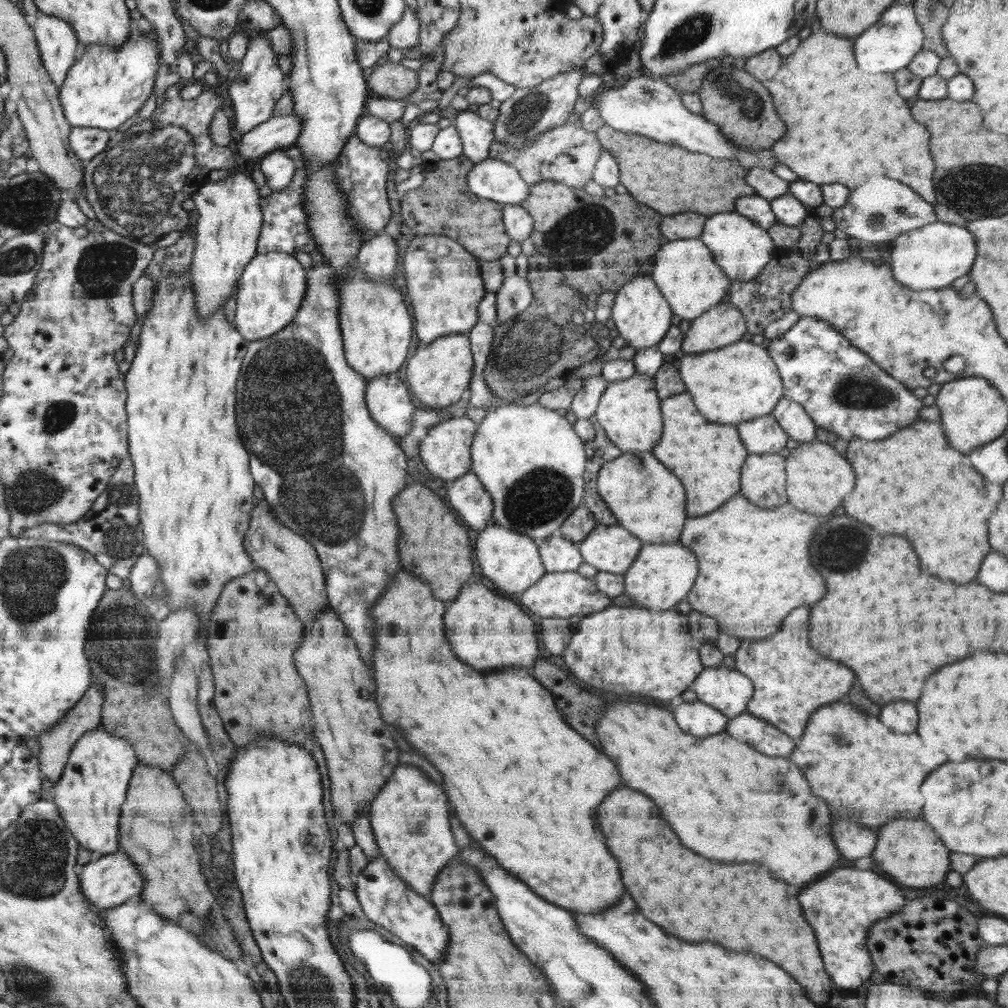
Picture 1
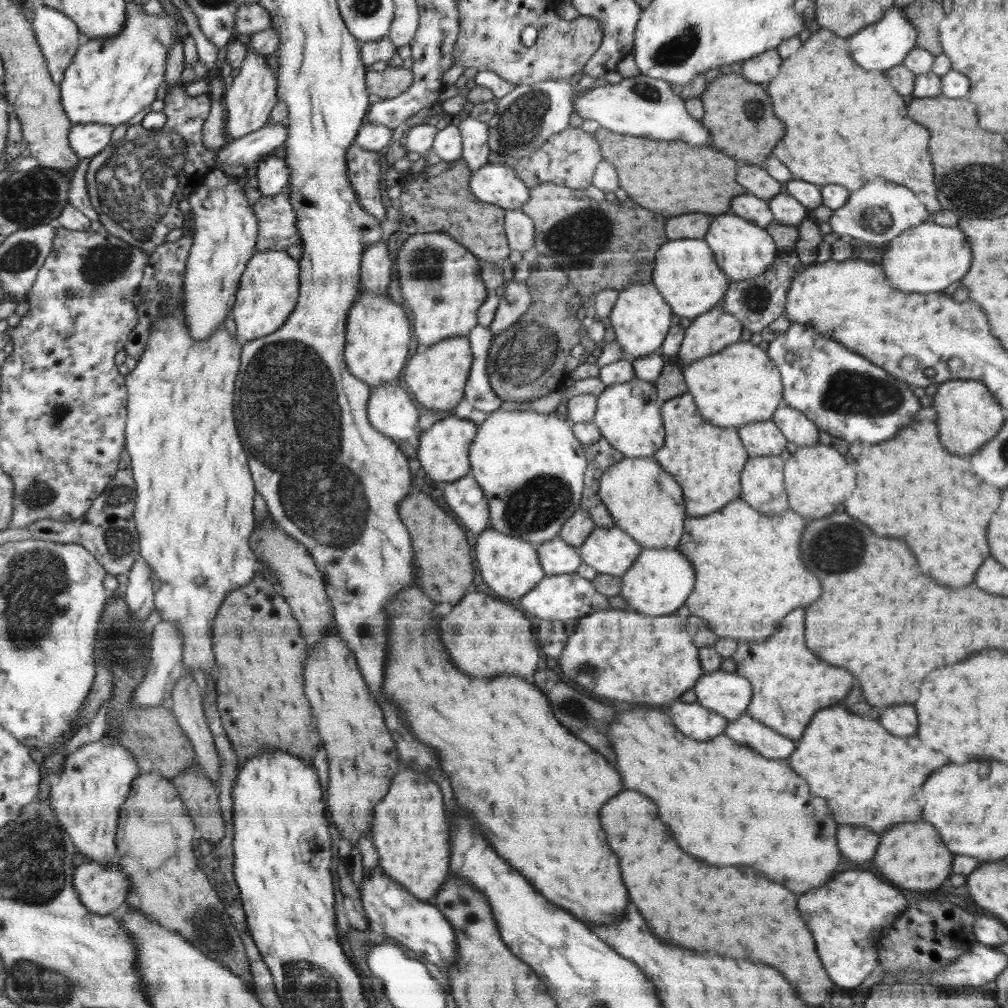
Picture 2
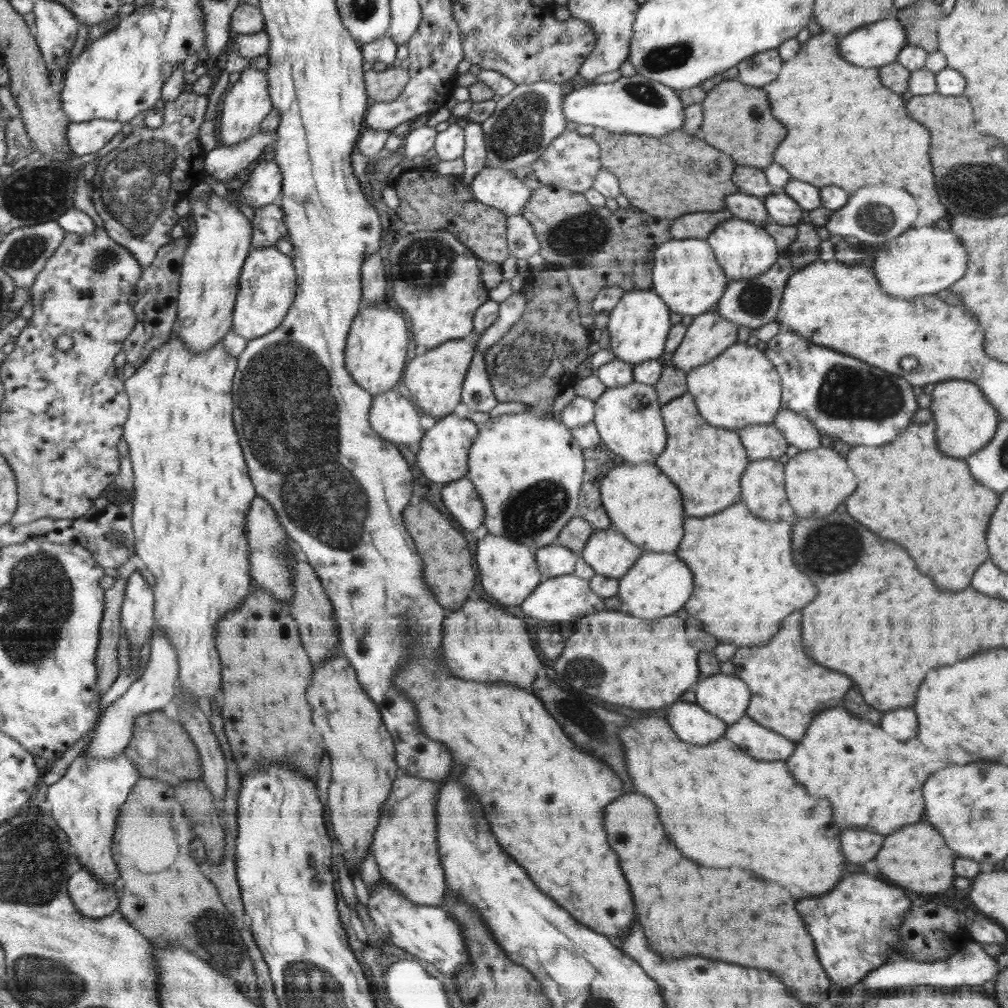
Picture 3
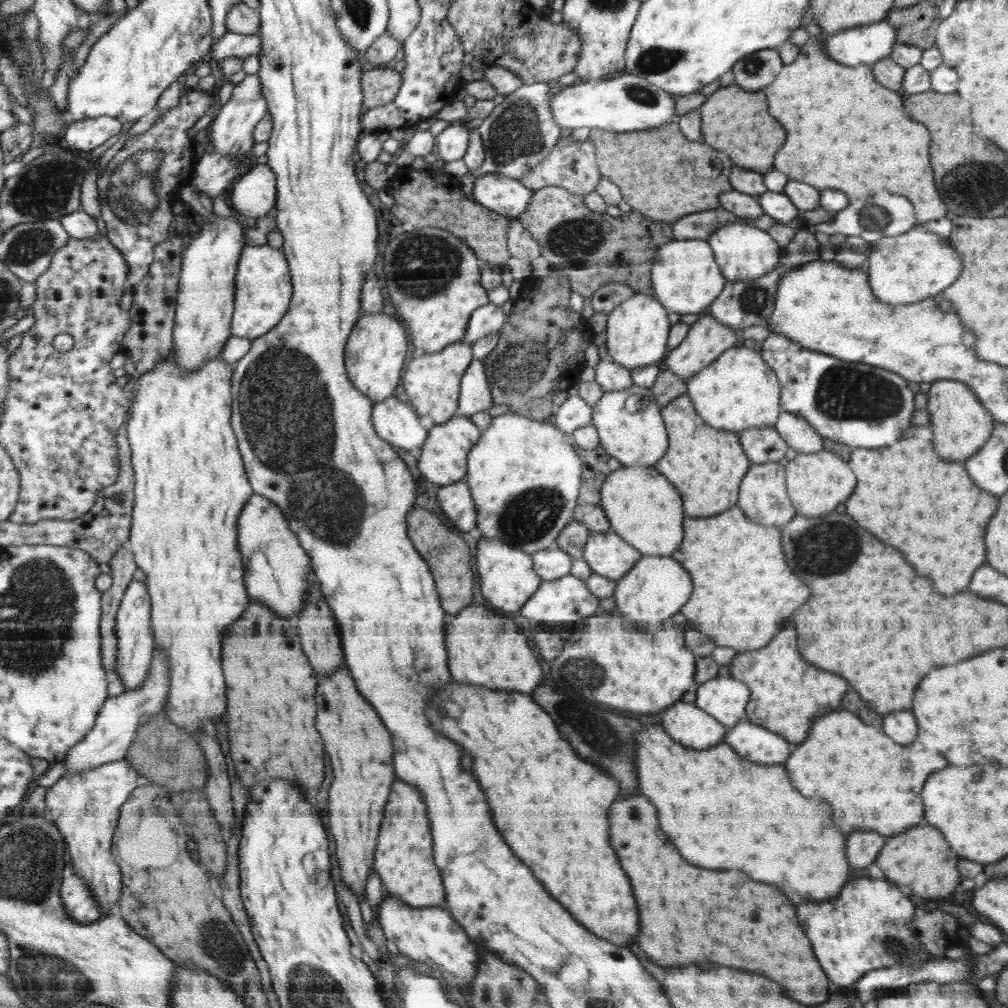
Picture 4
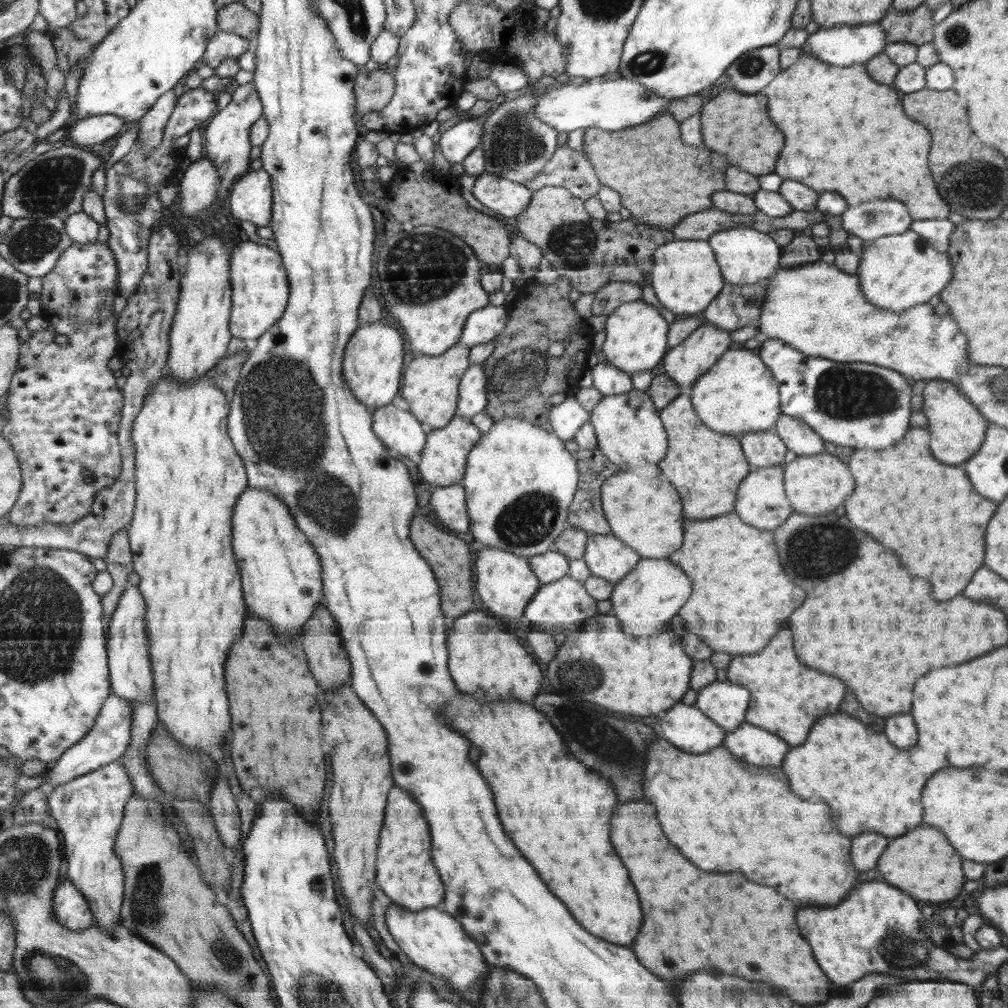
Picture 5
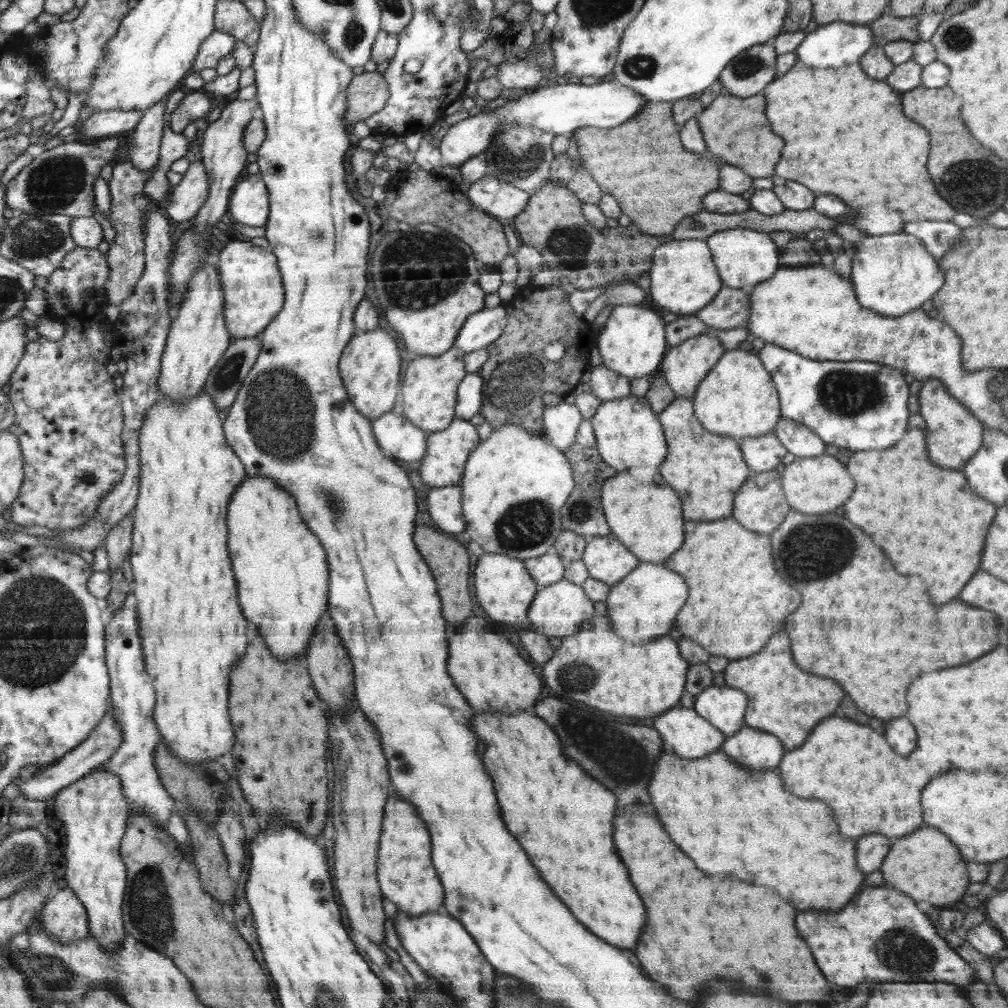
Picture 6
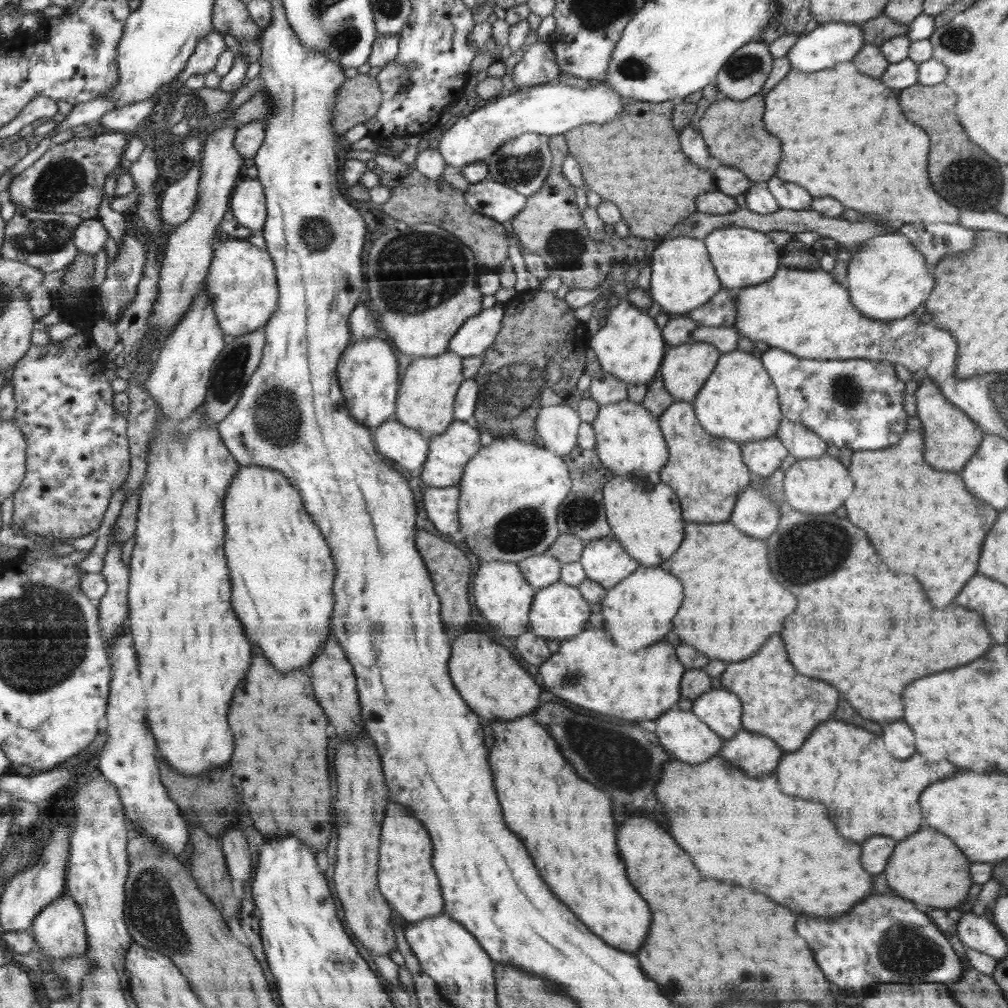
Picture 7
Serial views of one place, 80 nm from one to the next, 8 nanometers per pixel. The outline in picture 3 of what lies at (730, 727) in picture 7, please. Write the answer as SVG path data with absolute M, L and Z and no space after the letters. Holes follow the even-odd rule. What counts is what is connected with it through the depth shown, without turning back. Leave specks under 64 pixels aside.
M716 674L699 679L693 687L696 703L706 712L732 725L746 714L751 693L741 678L728 674Z

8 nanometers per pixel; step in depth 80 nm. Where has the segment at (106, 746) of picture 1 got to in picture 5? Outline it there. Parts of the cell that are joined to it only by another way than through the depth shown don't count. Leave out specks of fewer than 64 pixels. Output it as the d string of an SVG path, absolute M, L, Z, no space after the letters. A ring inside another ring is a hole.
M112 761L92 772L76 777L48 792L49 820L64 835L68 869L67 879L74 882L90 903L94 926L113 930L122 922L122 894L126 894L126 874L122 874L115 842L128 798L135 794L130 774L123 763Z

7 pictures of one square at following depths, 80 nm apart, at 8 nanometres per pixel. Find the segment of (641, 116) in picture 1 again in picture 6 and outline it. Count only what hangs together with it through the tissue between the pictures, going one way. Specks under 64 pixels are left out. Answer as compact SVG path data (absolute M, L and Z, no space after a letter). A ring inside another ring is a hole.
M611 77L592 85L552 83L547 87L534 89L520 98L510 97L507 101L496 102L490 108L471 113L468 118L452 125L440 141L441 160L444 165L460 167L477 154L484 153L493 136L500 132L505 124L515 122L519 126L533 126L544 132L570 136L575 130L587 126L614 128L635 117L635 114L650 102Z

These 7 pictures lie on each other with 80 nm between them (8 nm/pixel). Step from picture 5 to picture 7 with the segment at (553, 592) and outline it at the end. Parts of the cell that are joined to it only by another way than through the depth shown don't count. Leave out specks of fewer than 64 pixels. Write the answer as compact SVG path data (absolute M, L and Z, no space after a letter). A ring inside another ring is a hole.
M560 580L554 585L536 590L534 604L530 612L530 630L536 636L564 641L580 634L592 617L591 604L581 595L576 586L568 586Z

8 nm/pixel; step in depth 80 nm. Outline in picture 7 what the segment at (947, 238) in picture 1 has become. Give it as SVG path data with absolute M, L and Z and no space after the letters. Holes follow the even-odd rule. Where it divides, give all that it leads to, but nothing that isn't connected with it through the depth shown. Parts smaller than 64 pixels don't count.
M900 232L886 233L866 241L857 254L853 254L847 266L847 289L851 303L855 308L870 319L876 321L892 321L908 317L920 306L935 285L931 275L933 269L926 266L924 255L914 249L912 241Z

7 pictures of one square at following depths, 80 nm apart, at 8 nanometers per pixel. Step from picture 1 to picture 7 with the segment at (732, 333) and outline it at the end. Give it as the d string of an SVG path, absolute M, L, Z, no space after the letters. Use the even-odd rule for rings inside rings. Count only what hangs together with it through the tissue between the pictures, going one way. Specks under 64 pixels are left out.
M686 342L668 348L658 375L676 401L692 402L721 356L712 343Z

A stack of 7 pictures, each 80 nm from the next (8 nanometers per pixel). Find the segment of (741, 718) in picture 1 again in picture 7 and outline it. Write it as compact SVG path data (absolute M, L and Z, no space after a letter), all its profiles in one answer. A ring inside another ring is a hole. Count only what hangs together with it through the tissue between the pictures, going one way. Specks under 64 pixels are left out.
M746 729L724 740L718 754L728 761L730 766L743 770L752 778L772 772L782 758L782 750L776 746L776 742L772 742L772 738L752 734Z

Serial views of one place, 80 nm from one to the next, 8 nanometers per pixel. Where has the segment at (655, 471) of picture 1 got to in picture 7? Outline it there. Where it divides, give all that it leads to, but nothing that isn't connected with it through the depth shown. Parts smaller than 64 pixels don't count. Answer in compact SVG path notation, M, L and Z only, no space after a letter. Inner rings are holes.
M616 476L604 486L604 508L612 537L640 565L657 566L668 560L684 540L686 523L680 516L678 498L674 490L662 482L646 492L624 476Z

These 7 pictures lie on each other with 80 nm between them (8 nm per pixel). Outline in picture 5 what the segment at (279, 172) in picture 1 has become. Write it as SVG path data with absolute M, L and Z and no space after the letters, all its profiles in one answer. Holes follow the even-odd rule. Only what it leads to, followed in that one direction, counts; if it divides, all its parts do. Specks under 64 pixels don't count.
M249 171L236 182L236 190L232 190L228 198L230 215L240 221L252 222L257 228L271 225L274 194L268 171Z

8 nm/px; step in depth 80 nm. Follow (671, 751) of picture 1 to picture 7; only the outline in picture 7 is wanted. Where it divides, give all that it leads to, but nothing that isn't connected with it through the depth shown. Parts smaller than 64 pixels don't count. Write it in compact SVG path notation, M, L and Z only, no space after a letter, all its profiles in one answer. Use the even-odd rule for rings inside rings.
M719 754L694 765L670 758L654 794L664 806L674 840L692 856L706 878L728 880L746 888L758 880L760 894L774 896L792 912L816 918L838 918L872 894L872 876L860 864L860 846L838 836L834 824L826 818L824 804L782 794L774 776L762 776L760 782L752 780Z

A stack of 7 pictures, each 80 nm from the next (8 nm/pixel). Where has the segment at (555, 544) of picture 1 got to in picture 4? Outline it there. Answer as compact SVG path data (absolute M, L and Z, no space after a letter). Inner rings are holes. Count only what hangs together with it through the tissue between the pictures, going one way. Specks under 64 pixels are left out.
M555 545L534 554L534 567L544 581L571 574L574 558Z

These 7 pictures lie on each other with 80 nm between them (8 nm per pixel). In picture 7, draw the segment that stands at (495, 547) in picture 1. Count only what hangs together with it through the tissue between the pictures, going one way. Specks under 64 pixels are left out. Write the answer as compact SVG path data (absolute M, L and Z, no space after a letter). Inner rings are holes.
M477 562L475 578L476 606L488 622L489 632L512 640L530 629L530 612L536 589L523 577L516 562Z

